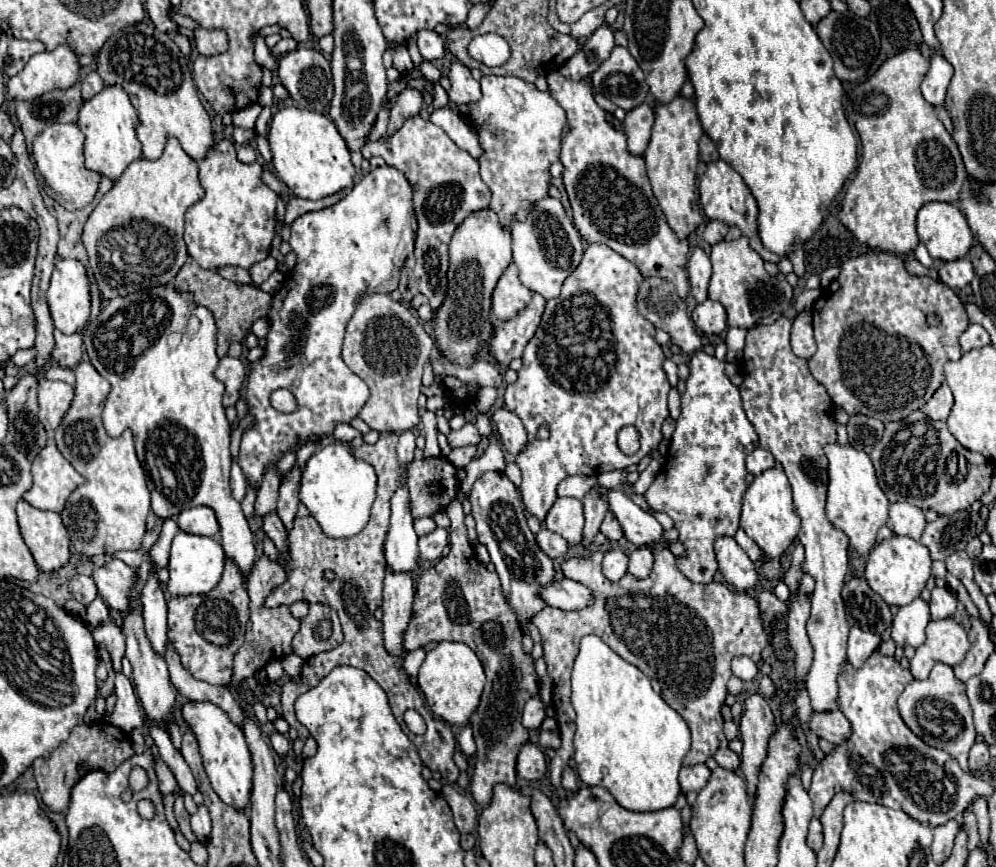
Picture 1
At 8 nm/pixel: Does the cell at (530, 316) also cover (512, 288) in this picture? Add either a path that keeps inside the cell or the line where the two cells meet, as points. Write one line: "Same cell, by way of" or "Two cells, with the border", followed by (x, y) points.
Two cells, with the border (496, 324), (503, 324), (507, 322), (507, 319), (514, 318), (518, 312), (524, 310), (530, 304), (533, 293)

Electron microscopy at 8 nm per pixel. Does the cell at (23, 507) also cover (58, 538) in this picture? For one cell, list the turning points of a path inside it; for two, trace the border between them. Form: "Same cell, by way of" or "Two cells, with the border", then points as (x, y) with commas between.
Same cell, by way of (42, 524)

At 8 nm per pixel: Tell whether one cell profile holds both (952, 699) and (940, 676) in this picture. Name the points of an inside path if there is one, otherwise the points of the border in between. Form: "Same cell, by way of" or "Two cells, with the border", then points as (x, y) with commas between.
Same cell, by way of (943, 690)

